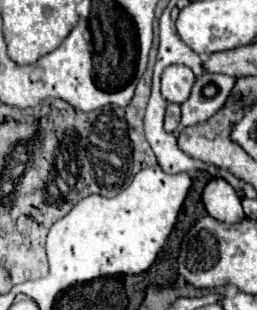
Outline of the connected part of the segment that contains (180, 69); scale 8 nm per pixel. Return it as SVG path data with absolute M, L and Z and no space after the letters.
M168 66L162 72L162 96L168 102L182 104L188 100L196 76L188 66Z

